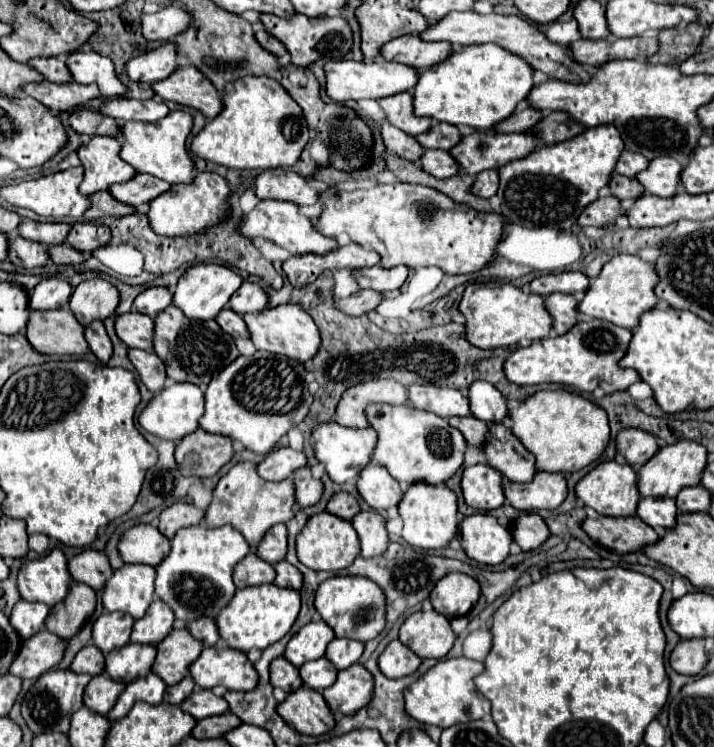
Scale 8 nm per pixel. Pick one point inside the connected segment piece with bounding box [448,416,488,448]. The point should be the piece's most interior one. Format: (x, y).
(474, 430)

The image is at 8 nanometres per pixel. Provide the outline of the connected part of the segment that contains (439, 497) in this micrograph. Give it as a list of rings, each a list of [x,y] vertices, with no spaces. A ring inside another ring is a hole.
[[[414,482],[404,492],[404,496],[398,502],[398,514],[404,520],[402,538],[406,544],[422,550],[436,550],[448,546],[448,542],[458,532],[458,518],[456,518],[458,506],[456,506],[456,494],[448,490],[444,484],[426,484],[426,482]]]

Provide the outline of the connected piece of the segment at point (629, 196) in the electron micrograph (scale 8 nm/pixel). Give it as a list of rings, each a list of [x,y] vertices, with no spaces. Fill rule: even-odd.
[[[612,174],[612,180],[610,180],[608,186],[610,186],[612,194],[620,200],[636,200],[644,192],[644,186],[638,184],[636,178],[626,178],[626,176],[620,176],[620,174]]]

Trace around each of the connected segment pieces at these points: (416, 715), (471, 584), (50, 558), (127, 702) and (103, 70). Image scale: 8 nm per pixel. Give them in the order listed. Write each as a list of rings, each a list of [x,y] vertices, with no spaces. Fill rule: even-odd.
[[[446,658],[422,674],[410,688],[404,690],[404,708],[414,720],[422,724],[434,724],[438,728],[450,728],[454,724],[480,720],[490,714],[490,702],[478,694],[474,676],[482,672],[482,662],[460,658]]]
[[[452,572],[440,578],[440,582],[430,592],[430,604],[436,612],[446,618],[464,616],[480,598],[480,586],[474,578]]]
[[[54,548],[38,560],[28,560],[18,572],[18,592],[28,602],[42,602],[46,606],[58,604],[68,594],[68,562],[66,556]]]
[[[150,672],[144,678],[138,678],[134,682],[126,684],[118,702],[108,712],[108,718],[114,722],[114,720],[126,716],[136,700],[144,700],[148,704],[160,704],[164,698],[164,692],[166,692],[166,684],[162,682],[162,678],[158,678],[156,674]]]
[[[80,50],[72,52],[66,60],[72,76],[80,84],[92,84],[96,82],[100,86],[102,96],[122,96],[128,92],[128,86],[124,86],[114,70],[114,64],[108,56],[102,56],[94,50]]]

